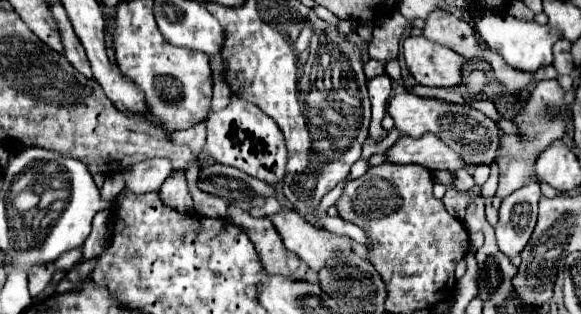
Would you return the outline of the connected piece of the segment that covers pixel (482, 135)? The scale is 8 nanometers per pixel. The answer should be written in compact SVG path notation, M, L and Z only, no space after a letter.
M399 93L393 95L387 113L393 117L395 127L409 137L423 137L425 133L433 133L441 137L451 149L457 149L457 153L469 163L469 165L479 165L479 163L491 163L497 157L497 147L499 147L499 127L495 121L485 117L481 111L467 107L467 105L455 105L455 103L445 103L437 99L423 99L413 93Z

